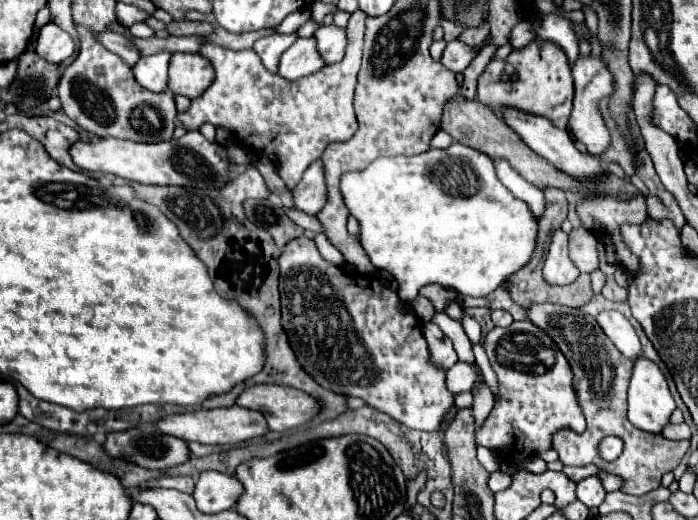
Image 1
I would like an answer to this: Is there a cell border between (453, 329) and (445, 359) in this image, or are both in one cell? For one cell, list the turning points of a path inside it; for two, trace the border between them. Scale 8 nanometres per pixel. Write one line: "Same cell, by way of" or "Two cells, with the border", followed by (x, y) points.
Two cells, with the border (432, 322), (435, 322), (441, 328), (441, 331), (451, 339), (457, 352), (458, 360)

